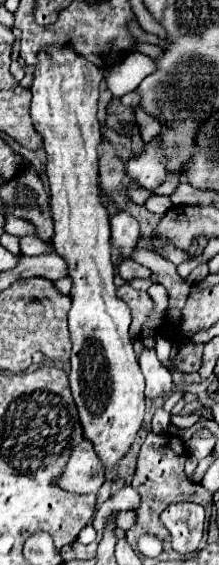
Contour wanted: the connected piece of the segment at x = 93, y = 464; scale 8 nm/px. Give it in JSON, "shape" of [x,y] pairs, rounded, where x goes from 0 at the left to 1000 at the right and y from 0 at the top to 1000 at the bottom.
{"shape":[[[370,781],[352,791],[333,791],[324,809],[260,851],[260,858],[288,869],[379,876],[379,873],[443,873],[452,862],[479,851],[479,841],[443,841],[443,805],[425,805],[425,795],[406,784]]]}

